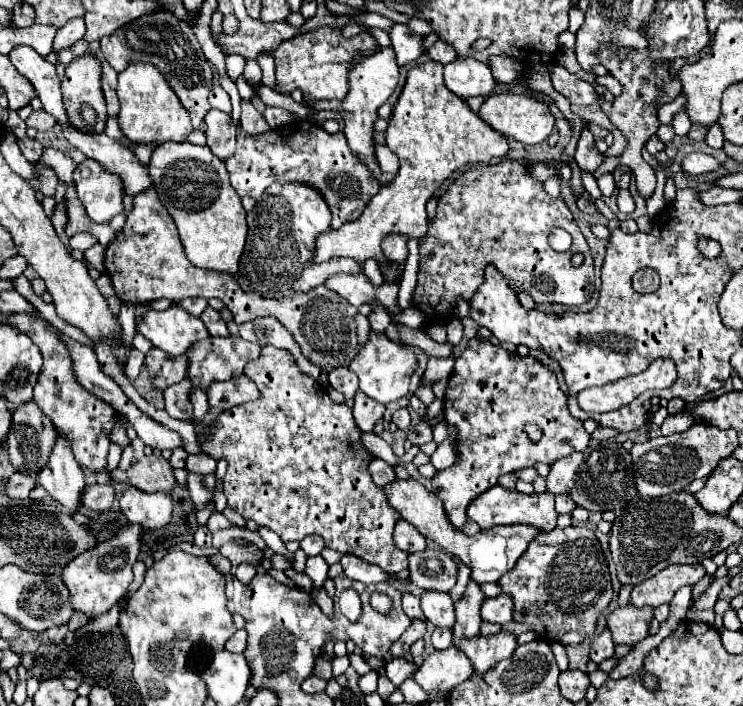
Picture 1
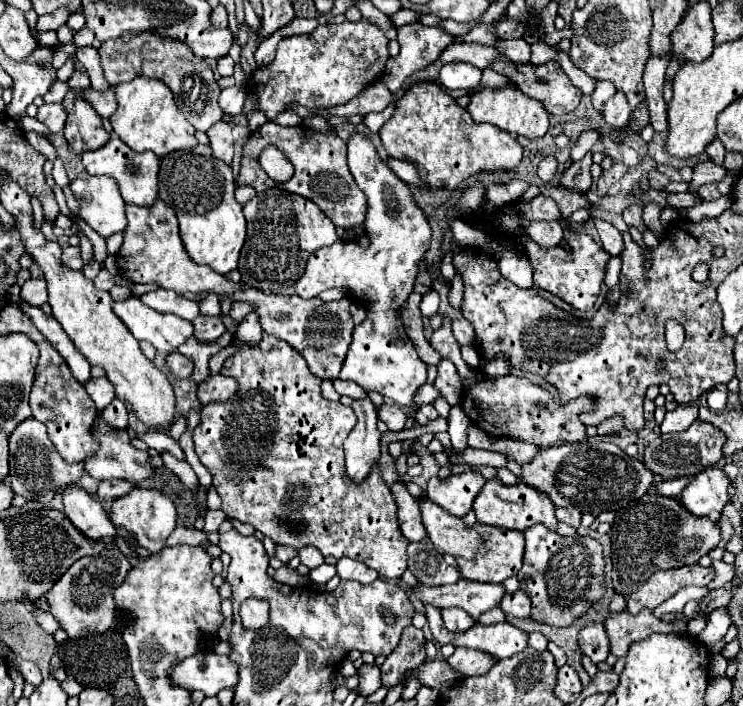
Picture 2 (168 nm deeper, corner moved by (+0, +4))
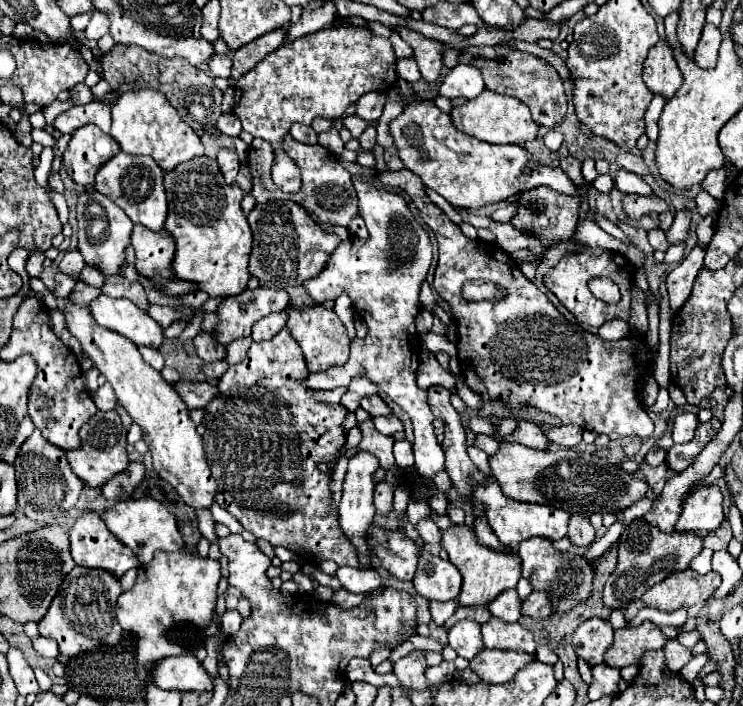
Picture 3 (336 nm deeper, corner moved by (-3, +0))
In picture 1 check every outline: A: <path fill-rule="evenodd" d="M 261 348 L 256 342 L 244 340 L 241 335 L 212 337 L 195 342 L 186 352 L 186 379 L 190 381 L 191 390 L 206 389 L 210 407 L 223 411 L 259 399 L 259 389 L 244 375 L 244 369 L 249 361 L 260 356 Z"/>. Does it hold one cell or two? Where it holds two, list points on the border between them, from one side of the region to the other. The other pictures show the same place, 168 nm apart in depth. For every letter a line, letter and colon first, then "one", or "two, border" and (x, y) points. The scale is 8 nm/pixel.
A: two, border (243, 375), (219, 380), (212, 383), (206, 389)

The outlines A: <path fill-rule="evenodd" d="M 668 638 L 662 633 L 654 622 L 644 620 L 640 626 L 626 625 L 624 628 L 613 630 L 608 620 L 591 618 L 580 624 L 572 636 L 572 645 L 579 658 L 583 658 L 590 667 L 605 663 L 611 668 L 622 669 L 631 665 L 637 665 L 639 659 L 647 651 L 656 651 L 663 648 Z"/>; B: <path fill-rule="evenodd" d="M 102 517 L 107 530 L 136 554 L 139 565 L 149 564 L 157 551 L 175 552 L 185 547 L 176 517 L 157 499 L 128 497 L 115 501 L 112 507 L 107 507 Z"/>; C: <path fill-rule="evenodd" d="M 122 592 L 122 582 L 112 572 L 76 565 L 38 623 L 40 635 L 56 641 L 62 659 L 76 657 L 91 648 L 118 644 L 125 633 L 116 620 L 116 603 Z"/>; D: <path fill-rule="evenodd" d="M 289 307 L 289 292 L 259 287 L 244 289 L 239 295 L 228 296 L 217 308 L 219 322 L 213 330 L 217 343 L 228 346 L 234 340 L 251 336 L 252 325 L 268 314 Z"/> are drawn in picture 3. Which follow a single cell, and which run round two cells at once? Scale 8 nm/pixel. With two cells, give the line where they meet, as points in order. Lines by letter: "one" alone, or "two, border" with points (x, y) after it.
A: two, border (613, 630), (612, 643), (603, 656), (604, 662)
B: one
C: one
D: one

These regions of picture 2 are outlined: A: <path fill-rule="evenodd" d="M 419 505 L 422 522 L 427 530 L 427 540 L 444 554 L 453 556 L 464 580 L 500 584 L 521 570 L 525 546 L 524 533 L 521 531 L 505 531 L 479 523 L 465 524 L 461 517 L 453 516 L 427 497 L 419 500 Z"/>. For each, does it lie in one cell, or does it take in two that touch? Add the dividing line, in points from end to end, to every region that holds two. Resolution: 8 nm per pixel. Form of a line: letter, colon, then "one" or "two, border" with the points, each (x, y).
A: one

